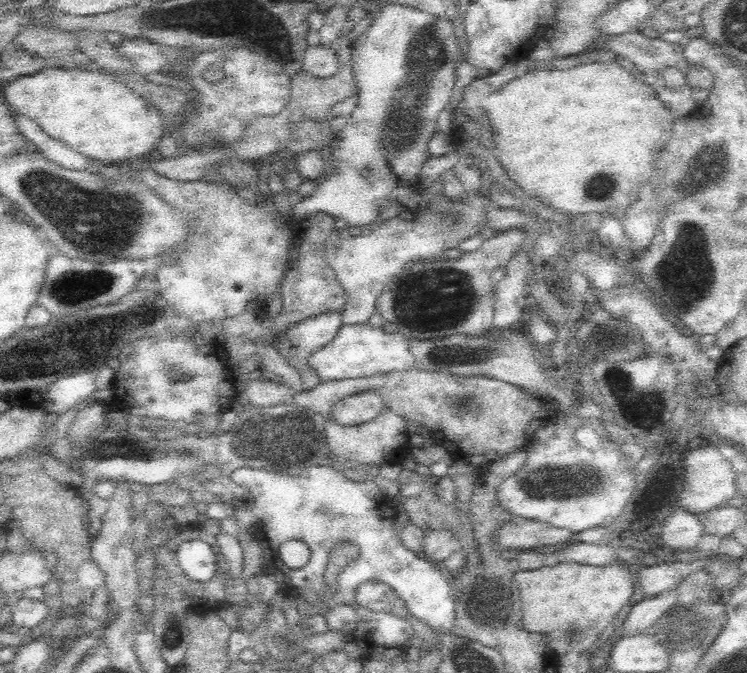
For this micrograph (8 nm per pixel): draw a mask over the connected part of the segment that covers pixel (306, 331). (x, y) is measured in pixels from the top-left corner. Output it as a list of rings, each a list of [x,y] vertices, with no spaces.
[[[324,312],[290,326],[286,332],[276,334],[276,338],[272,338],[272,344],[280,350],[284,360],[300,372],[304,390],[312,390],[318,386],[318,382],[322,382],[316,370],[308,364],[310,354],[332,342],[340,326],[344,326],[342,314]]]

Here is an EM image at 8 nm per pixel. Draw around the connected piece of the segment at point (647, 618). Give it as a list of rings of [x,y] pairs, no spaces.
[[[666,590],[656,594],[654,598],[644,598],[642,602],[632,606],[632,612],[622,624],[622,630],[626,630],[628,636],[638,634],[640,630],[652,626],[664,612],[668,612],[676,604],[678,604],[678,590]]]

